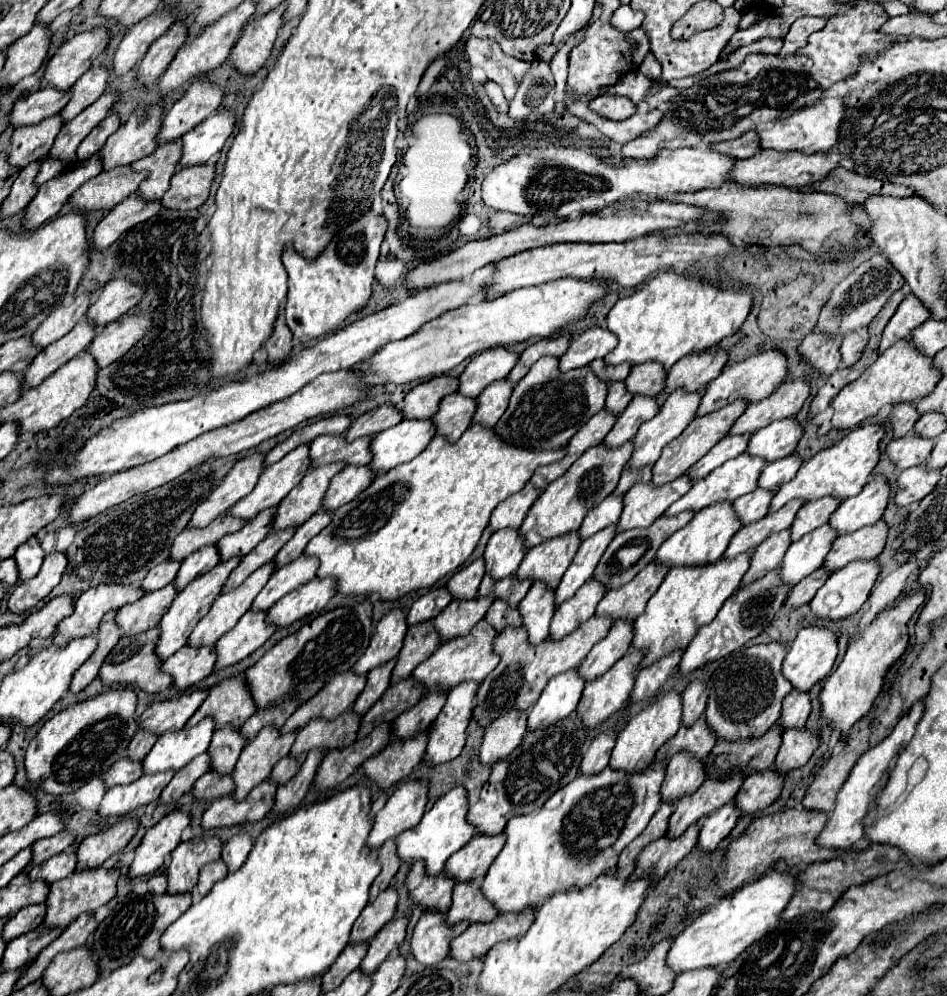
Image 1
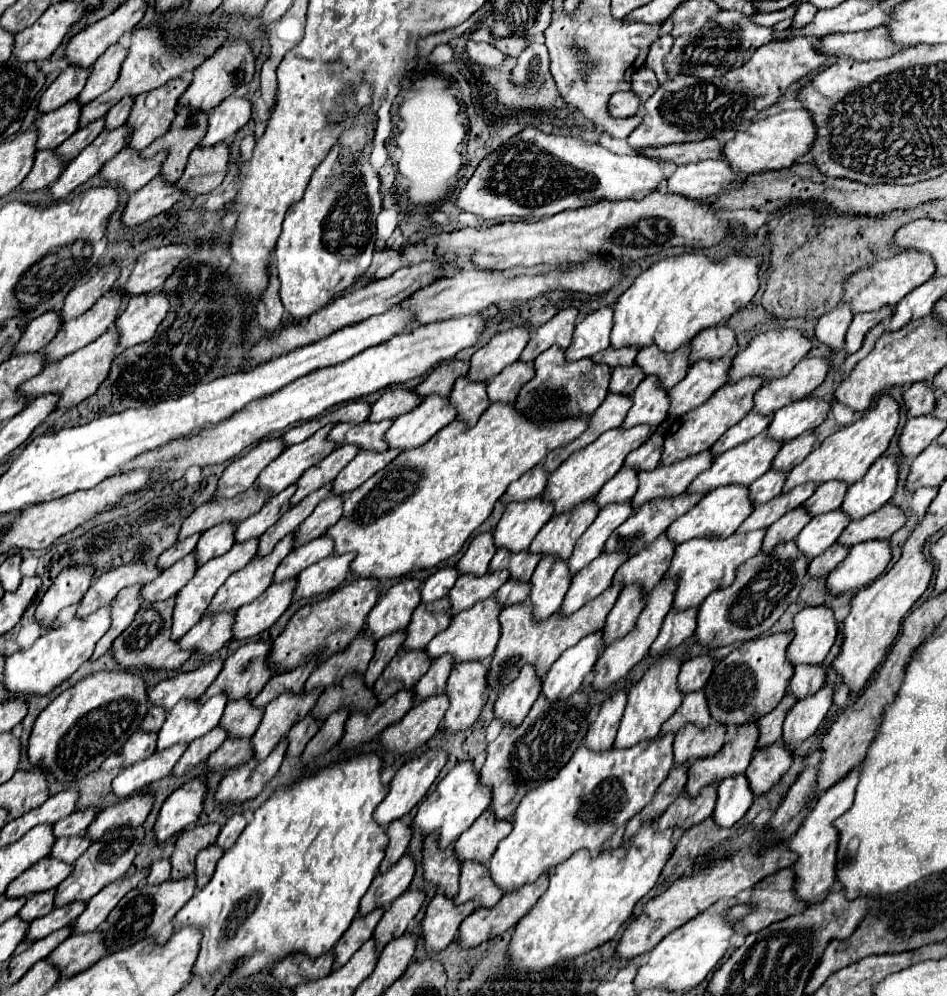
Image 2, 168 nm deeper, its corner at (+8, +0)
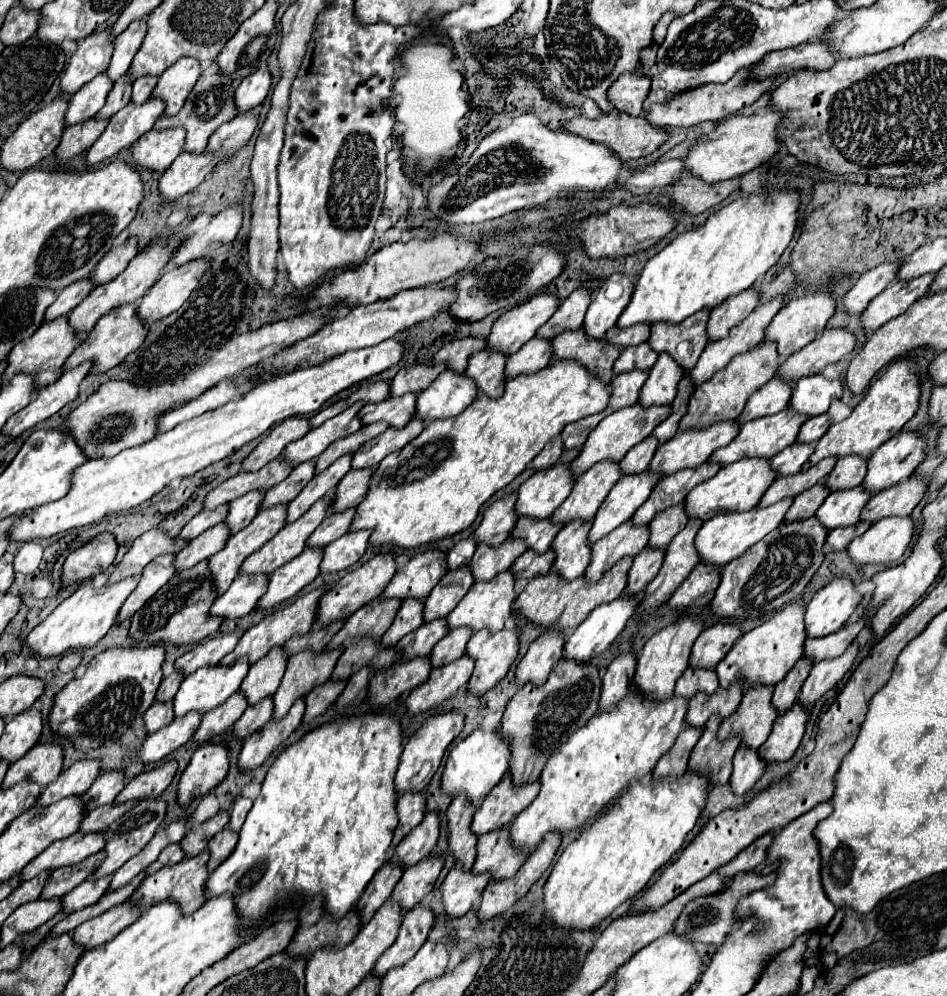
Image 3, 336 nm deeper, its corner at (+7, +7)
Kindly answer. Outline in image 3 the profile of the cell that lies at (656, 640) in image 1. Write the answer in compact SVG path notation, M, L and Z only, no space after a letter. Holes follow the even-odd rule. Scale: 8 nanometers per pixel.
M783 499L771 507L765 507L765 509L751 509L749 513L743 511L737 515L715 515L713 519L705 521L695 537L695 549L699 551L701 563L723 569L727 563L741 557L749 547L753 547L767 533L771 533L777 525L781 525L791 503L793 503L793 499Z

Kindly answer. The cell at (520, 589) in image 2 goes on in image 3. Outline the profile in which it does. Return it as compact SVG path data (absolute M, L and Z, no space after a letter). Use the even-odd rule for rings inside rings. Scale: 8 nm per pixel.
M525 551L511 567L515 579L535 579L537 575L547 575L553 563L553 551L543 555L535 555L533 551Z

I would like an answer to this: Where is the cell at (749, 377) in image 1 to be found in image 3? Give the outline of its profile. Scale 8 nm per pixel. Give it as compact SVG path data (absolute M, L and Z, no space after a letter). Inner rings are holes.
M809 293L803 299L795 299L789 305L785 305L775 319L771 321L771 325L765 329L765 339L763 341L773 341L777 343L777 351L781 355L781 359L801 351L807 343L811 343L819 333L817 327L825 329L825 323L829 321L829 317L835 311L835 299L829 293Z

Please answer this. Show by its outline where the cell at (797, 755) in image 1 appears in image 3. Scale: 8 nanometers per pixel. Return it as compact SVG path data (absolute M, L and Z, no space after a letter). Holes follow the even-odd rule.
M849 645L841 657L815 663L807 681L803 683L803 687L797 695L797 703L801 707L809 709L819 697L823 697L829 689L833 689L839 683L839 679L843 679L843 675L851 669L853 659L858 652L857 645Z

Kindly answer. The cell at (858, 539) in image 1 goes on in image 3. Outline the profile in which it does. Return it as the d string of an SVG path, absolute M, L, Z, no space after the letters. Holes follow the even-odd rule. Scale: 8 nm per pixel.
M909 477L887 491L879 491L861 511L861 521L875 523L885 517L907 517L925 493L925 479Z

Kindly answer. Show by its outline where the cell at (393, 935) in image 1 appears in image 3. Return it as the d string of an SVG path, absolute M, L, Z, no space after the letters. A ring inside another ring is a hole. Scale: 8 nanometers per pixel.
M429 855L427 859L417 863L413 869L405 869L401 881L395 885L391 899L397 901L403 907L403 911L413 909L417 903L421 903L421 899L427 893L431 893L441 873L441 867L443 867L443 859Z

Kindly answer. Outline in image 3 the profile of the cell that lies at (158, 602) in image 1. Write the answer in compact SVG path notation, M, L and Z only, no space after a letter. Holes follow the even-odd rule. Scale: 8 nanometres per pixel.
M223 523L211 527L209 531L201 533L197 539L189 541L185 545L185 549L177 553L177 557L173 561L173 567L177 569L177 573L179 571L185 571L185 569L191 569L199 561L209 559L211 555L215 555L217 551L221 551L225 547L227 539L229 539L229 533L225 531L225 525Z

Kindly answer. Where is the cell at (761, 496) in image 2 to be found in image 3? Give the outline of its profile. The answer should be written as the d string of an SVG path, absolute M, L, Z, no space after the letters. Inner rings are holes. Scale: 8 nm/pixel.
M793 443L779 455L771 459L771 467L777 471L777 475L787 477L801 471L801 465L811 457L811 451L815 449L815 443Z

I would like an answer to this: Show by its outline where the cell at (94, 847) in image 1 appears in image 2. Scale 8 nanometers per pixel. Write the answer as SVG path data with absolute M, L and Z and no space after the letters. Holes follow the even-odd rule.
M132 794L118 804L104 808L96 820L88 826L86 834L92 840L102 838L106 832L118 826L140 826L154 806L154 794Z

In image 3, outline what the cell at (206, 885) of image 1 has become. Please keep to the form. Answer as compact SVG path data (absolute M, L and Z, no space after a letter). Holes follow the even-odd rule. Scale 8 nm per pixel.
M225 827L225 831L221 831L221 833L217 833L211 841L209 841L209 861L207 861L207 871L211 873L213 869L217 869L229 855L231 855L231 851L233 851L233 847L237 845L237 839L239 839L239 835L237 833L233 833L233 831L229 831L227 827Z

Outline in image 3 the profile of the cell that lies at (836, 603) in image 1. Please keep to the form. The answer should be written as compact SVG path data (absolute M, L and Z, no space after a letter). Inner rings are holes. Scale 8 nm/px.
M887 517L873 523L861 537L853 539L847 553L857 565L897 563L911 543L911 517Z

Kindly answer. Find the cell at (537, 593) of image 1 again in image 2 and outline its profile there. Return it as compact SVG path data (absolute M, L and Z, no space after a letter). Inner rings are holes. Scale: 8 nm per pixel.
M542 558L532 576L530 604L534 606L534 618L544 620L552 616L568 592L572 582L568 562L556 562L556 558Z

